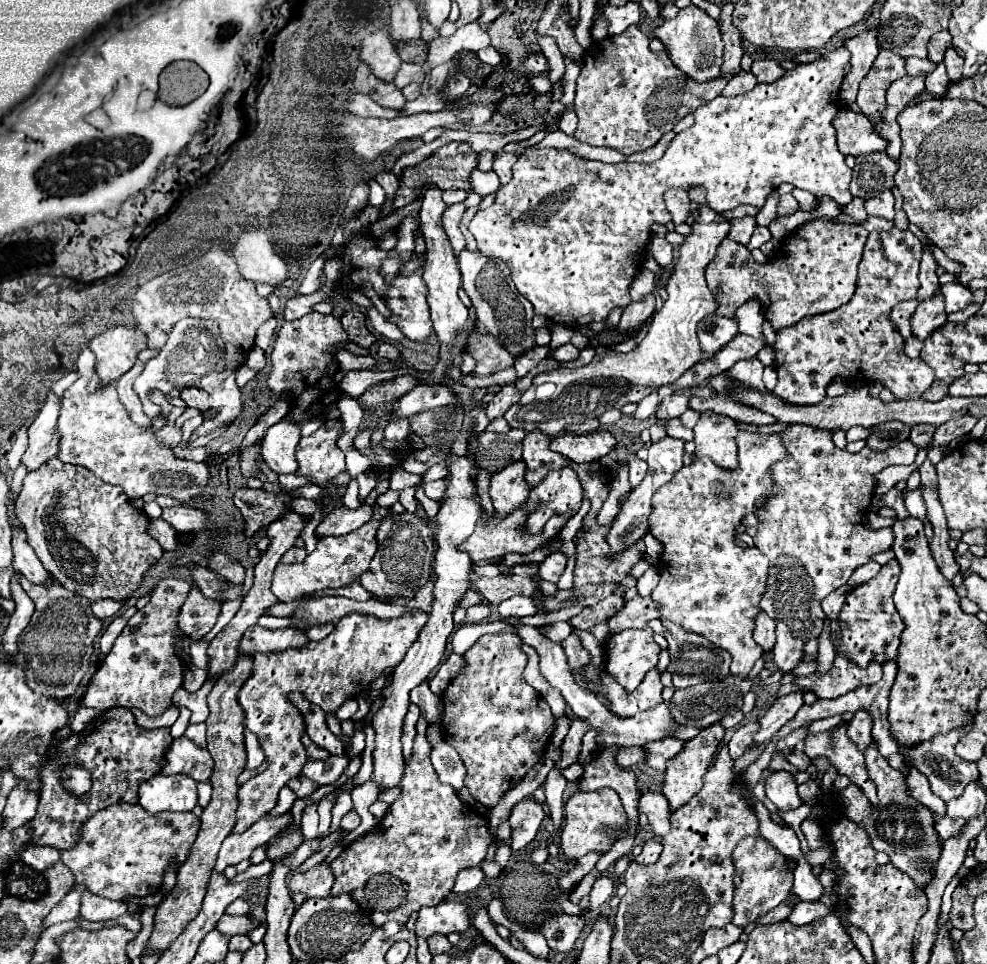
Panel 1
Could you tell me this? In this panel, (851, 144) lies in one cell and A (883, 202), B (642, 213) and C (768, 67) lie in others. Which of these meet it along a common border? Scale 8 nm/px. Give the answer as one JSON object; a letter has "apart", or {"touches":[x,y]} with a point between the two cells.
{"A":"apart","B":{"touches":[836,133]},"C":"apart"}

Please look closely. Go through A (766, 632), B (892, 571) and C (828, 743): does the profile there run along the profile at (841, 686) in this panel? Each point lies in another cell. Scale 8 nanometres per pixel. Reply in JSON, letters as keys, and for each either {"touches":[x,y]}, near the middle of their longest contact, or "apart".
{"A":"apart","B":{"touches":[856,664]},"C":"apart"}

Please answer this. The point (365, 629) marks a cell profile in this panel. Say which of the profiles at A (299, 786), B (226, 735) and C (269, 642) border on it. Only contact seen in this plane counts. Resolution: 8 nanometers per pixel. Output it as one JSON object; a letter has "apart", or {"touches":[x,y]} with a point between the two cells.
{"A":{"touches":[293,778]},"B":{"touches":[239,693]},"C":{"touches":[279,650]}}

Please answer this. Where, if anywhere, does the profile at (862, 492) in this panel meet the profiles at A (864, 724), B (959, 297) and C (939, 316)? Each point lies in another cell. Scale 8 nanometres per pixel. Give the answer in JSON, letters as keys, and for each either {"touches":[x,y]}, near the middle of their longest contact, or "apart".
{"A":"apart","B":"apart","C":"apart"}

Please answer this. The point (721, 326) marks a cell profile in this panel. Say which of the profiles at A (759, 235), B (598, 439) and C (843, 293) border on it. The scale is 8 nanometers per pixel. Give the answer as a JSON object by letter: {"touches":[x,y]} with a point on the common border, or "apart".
{"A":"apart","B":"apart","C":{"touches":[724,316]}}

